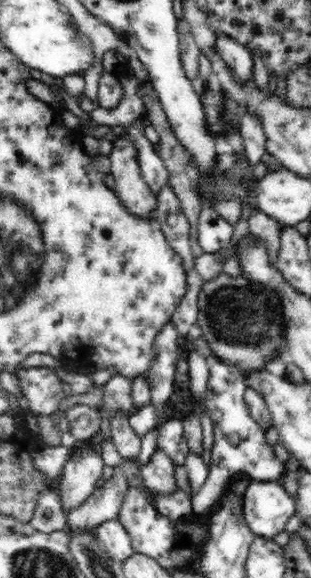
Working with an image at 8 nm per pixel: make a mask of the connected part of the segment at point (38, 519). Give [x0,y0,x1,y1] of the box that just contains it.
[30,489,67,533]

